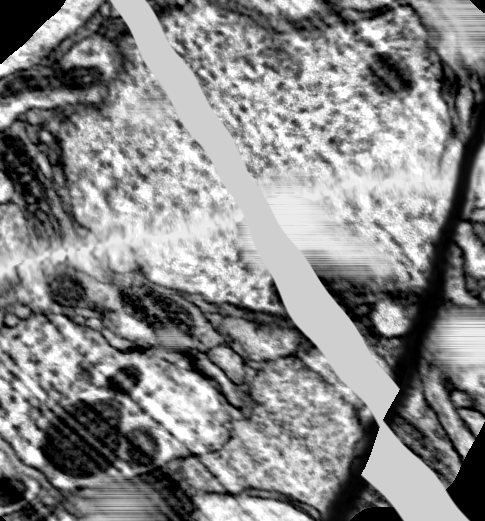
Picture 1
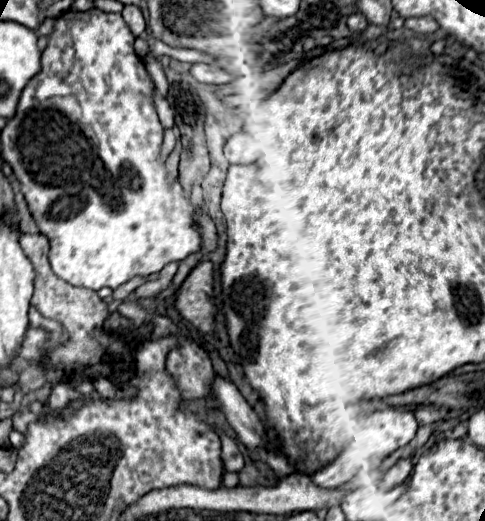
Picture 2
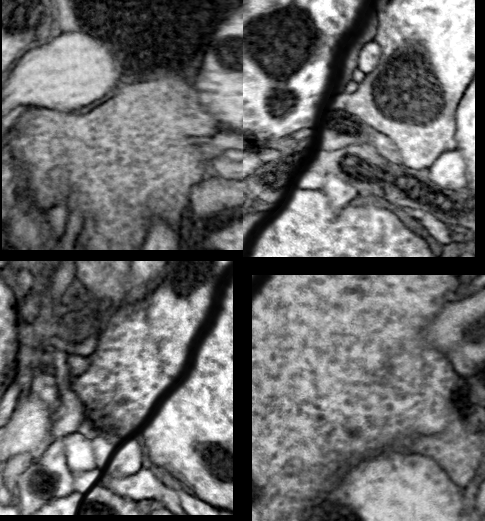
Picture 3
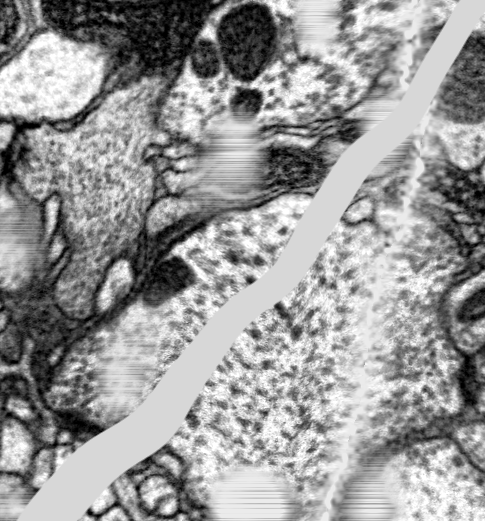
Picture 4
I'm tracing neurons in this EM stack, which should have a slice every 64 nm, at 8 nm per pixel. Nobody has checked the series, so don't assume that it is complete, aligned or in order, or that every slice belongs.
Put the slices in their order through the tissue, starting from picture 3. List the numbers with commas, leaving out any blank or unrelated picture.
3, 4, 1, 2

